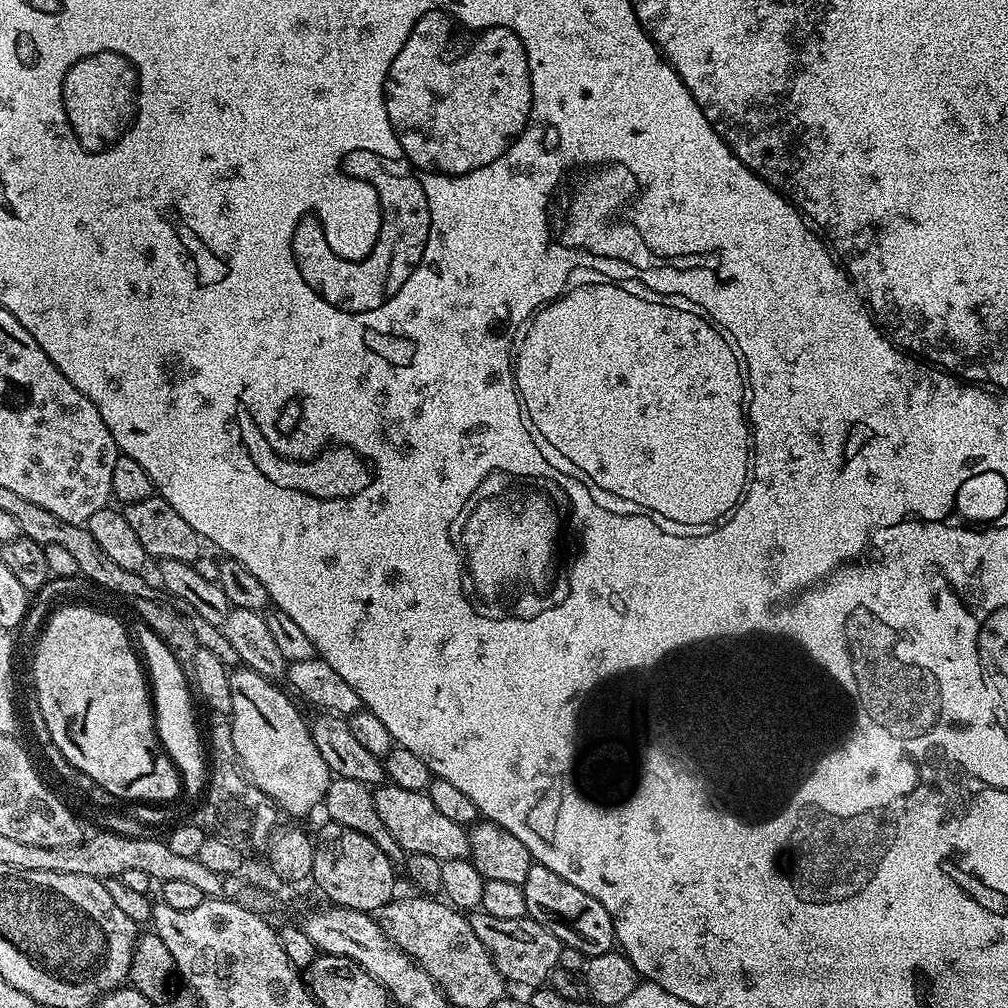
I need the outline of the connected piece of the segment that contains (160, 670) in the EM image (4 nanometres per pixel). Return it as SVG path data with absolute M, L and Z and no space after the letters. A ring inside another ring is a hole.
M137 623L135 627L134 640L142 657L143 667L146 669L147 679L150 681L150 695L156 717L156 734L160 737L168 757L176 765L177 772L180 773L183 791L199 797L206 787L206 748L202 743L202 728L196 725L196 712L192 709L194 692L190 687L189 677L182 670L182 666L178 666L178 658L170 654L166 642L162 642L162 638L154 634L154 630L150 630L142 623Z

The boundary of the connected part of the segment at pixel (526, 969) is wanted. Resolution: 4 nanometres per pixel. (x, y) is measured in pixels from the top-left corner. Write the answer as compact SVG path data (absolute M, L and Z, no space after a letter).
M482 910L468 916L474 934L484 943L496 962L496 968L509 981L540 986L560 968L560 939L546 926L528 916L522 918L494 918Z

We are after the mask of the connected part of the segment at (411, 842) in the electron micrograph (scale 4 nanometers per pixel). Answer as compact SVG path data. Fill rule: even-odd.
M389 783L387 786L377 787L374 795L378 815L390 834L400 843L401 851L432 856L438 861L462 860L471 853L469 829L451 818L446 818L446 814L440 813L438 806L434 806L434 802L430 802L424 792L402 790L398 785Z

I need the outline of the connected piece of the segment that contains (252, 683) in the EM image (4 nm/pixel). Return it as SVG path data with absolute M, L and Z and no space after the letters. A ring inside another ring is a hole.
M243 666L233 667L228 677L234 750L248 779L272 799L277 809L285 808L292 816L319 809L334 777L314 746L309 723L292 705L293 697L279 683Z

